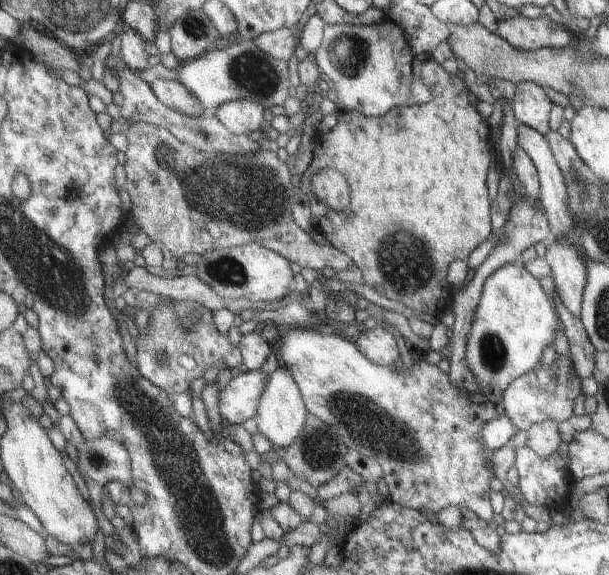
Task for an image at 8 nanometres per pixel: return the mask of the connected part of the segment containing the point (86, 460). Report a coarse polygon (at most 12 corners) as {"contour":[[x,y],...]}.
{"contour":[[111,436],[84,439],[86,482],[133,482],[131,454]]}

